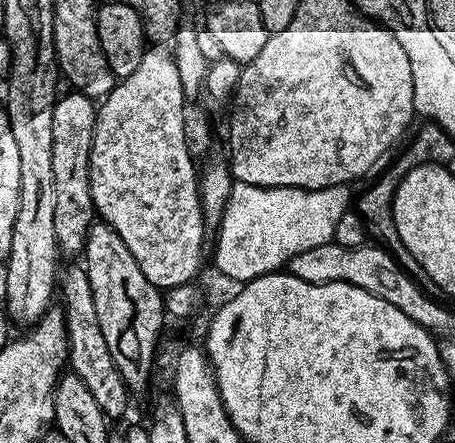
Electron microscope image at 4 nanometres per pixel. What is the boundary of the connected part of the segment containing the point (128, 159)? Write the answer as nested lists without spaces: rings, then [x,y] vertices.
[[[152,44],[147,47],[142,56],[142,64],[130,72],[130,76],[119,79],[116,87],[109,92],[107,98],[99,103],[96,112],[96,127],[94,128],[94,144],[90,148],[90,192],[92,202],[96,205],[96,213],[118,236],[122,236],[122,244],[130,248],[134,260],[138,260],[138,268],[142,268],[142,276],[150,280],[160,291],[165,292],[176,285],[191,283],[199,272],[200,265],[204,262],[204,230],[206,223],[204,213],[200,207],[200,184],[198,181],[198,166],[195,166],[194,155],[188,149],[188,127],[186,125],[186,113],[184,114],[184,101],[186,95],[182,88],[182,76],[178,76],[175,53],[167,45]]]

